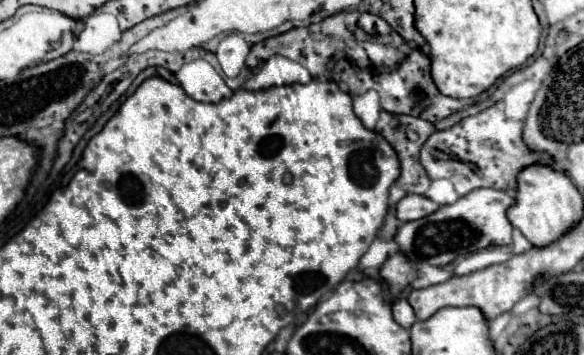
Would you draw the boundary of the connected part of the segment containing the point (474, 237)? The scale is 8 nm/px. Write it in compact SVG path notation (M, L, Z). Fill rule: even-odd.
M476 189L460 197L452 205L442 205L438 211L424 219L412 223L402 223L394 235L398 251L414 263L428 263L434 267L444 267L456 257L490 247L490 245L510 245L512 225L506 217L506 209L514 203L514 197L498 189Z

